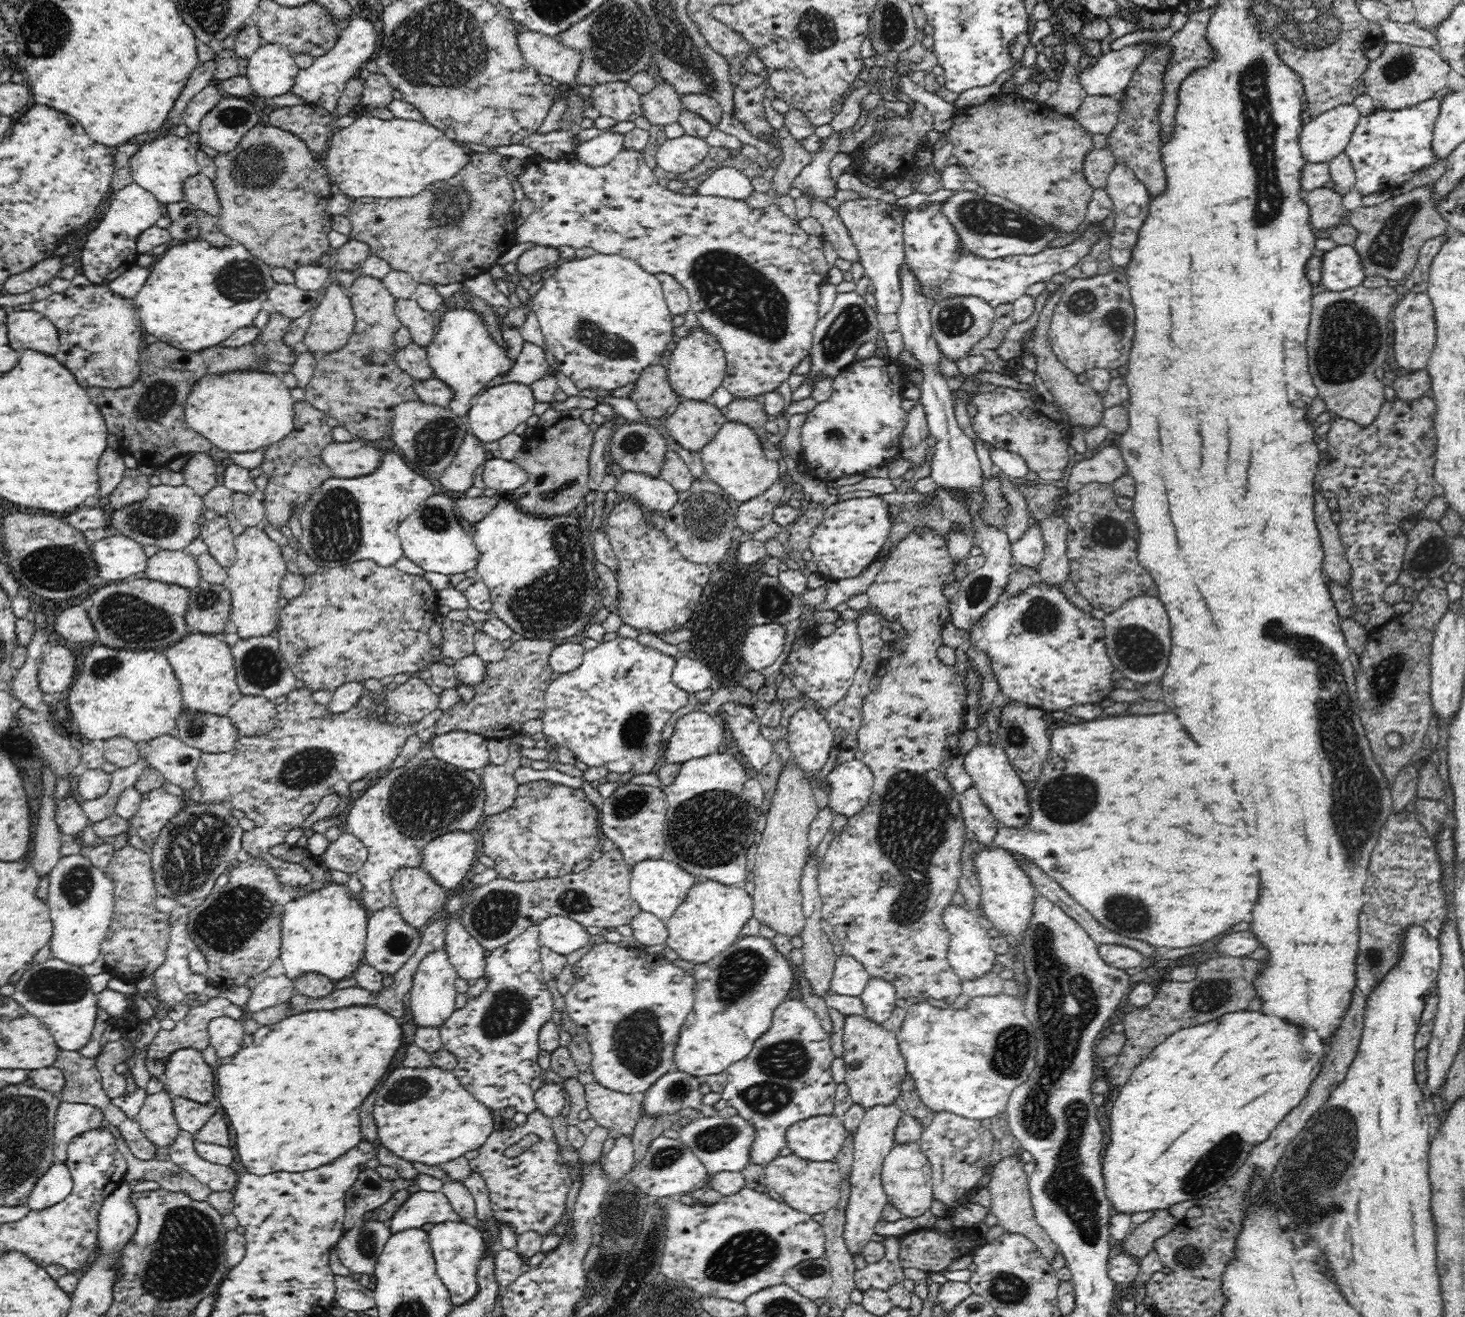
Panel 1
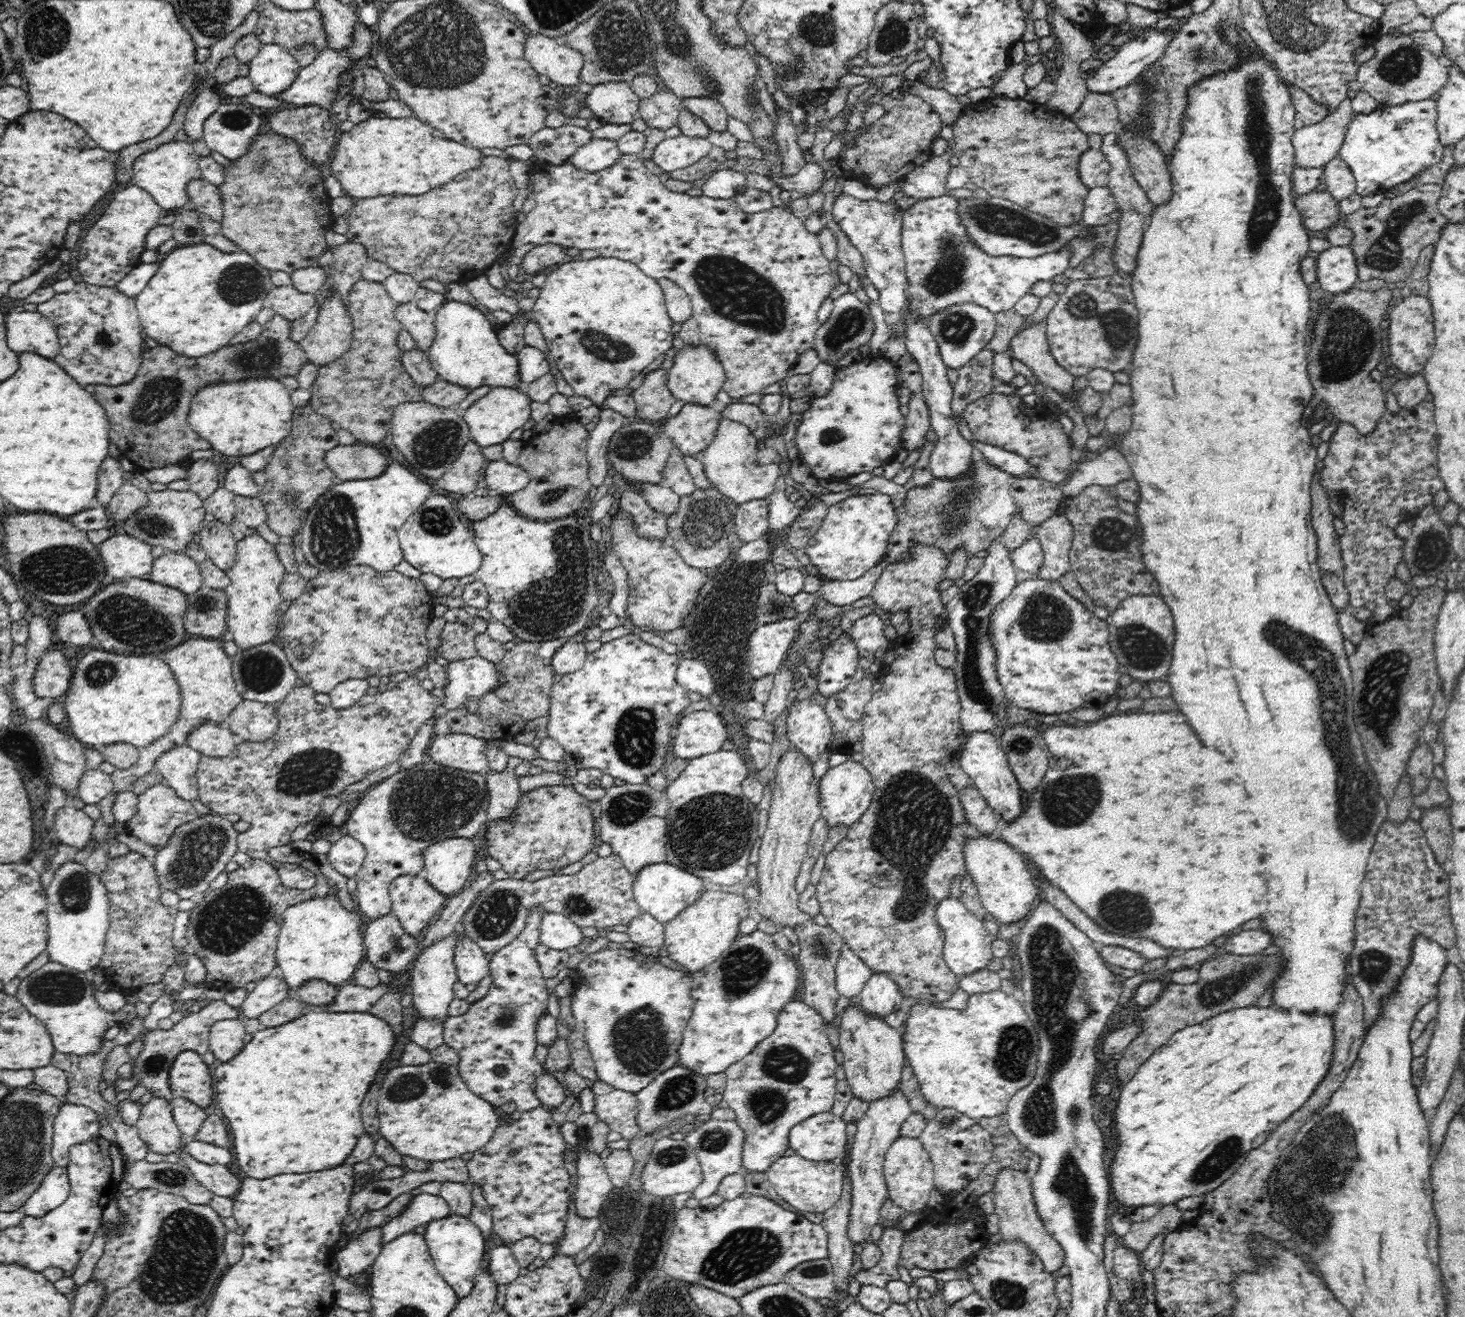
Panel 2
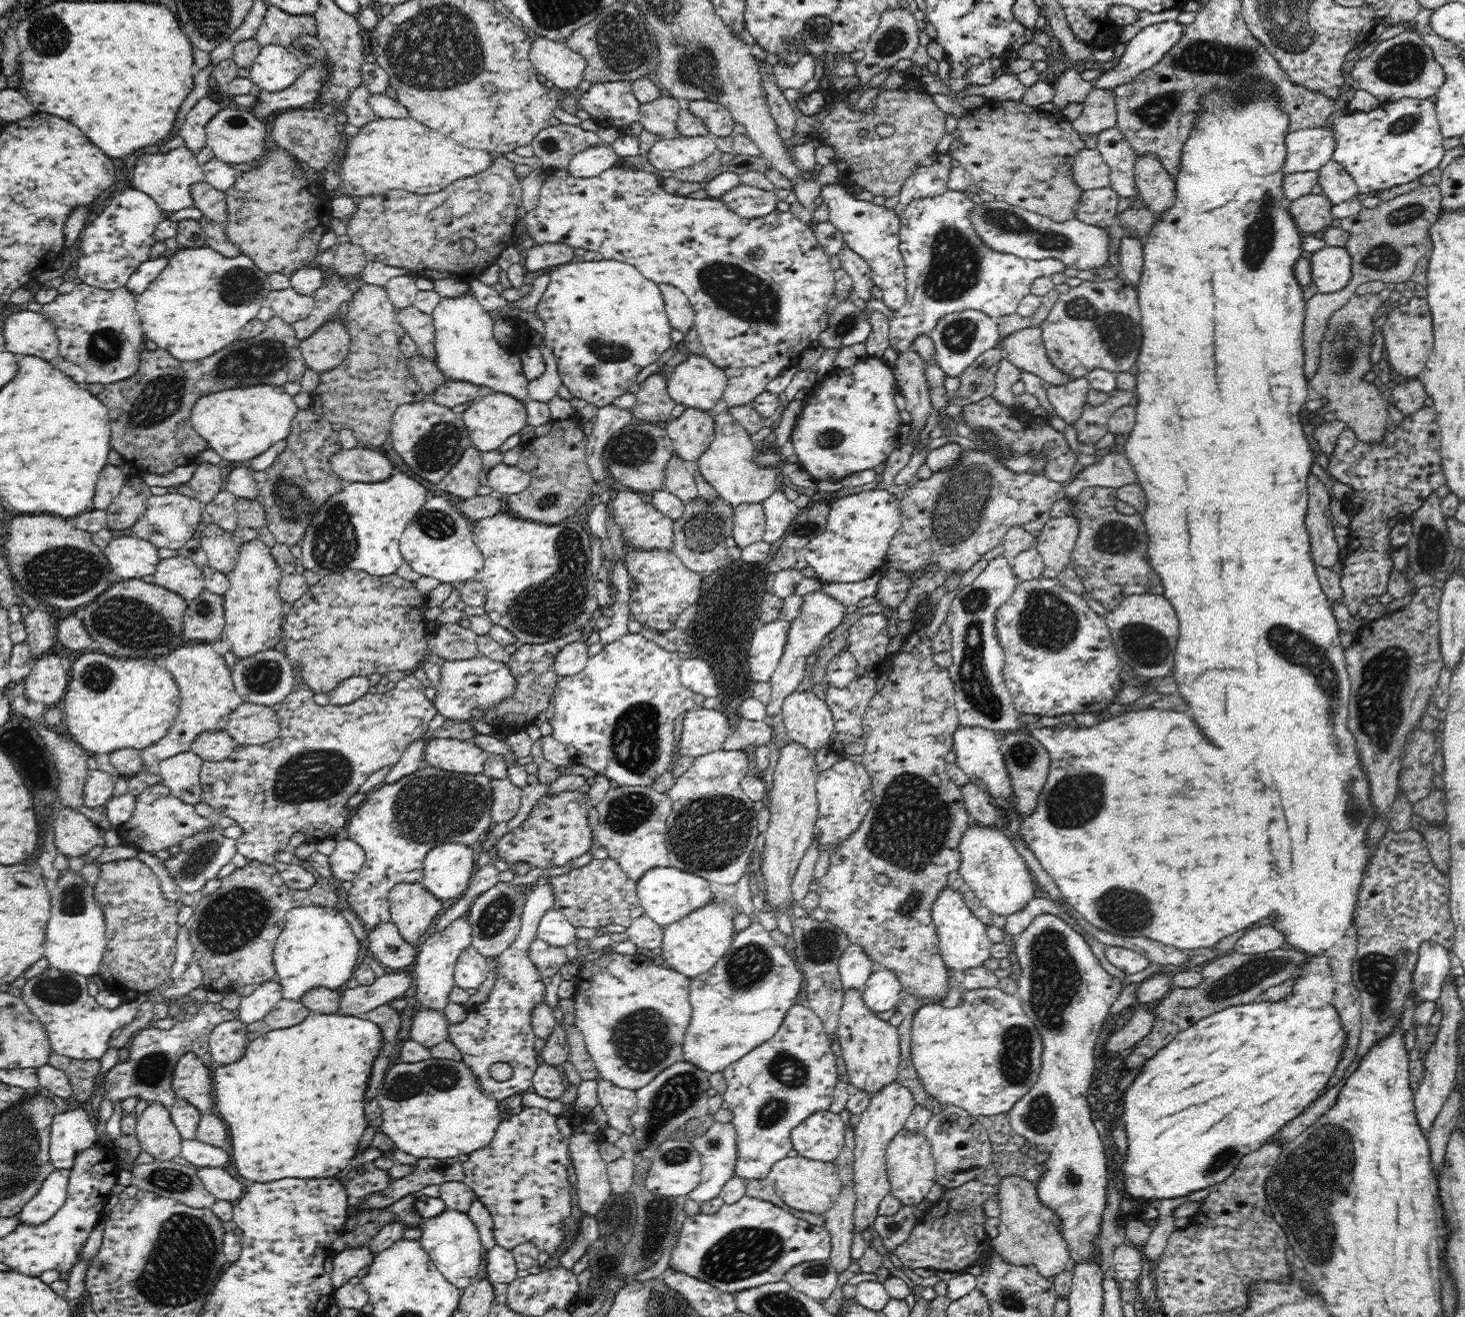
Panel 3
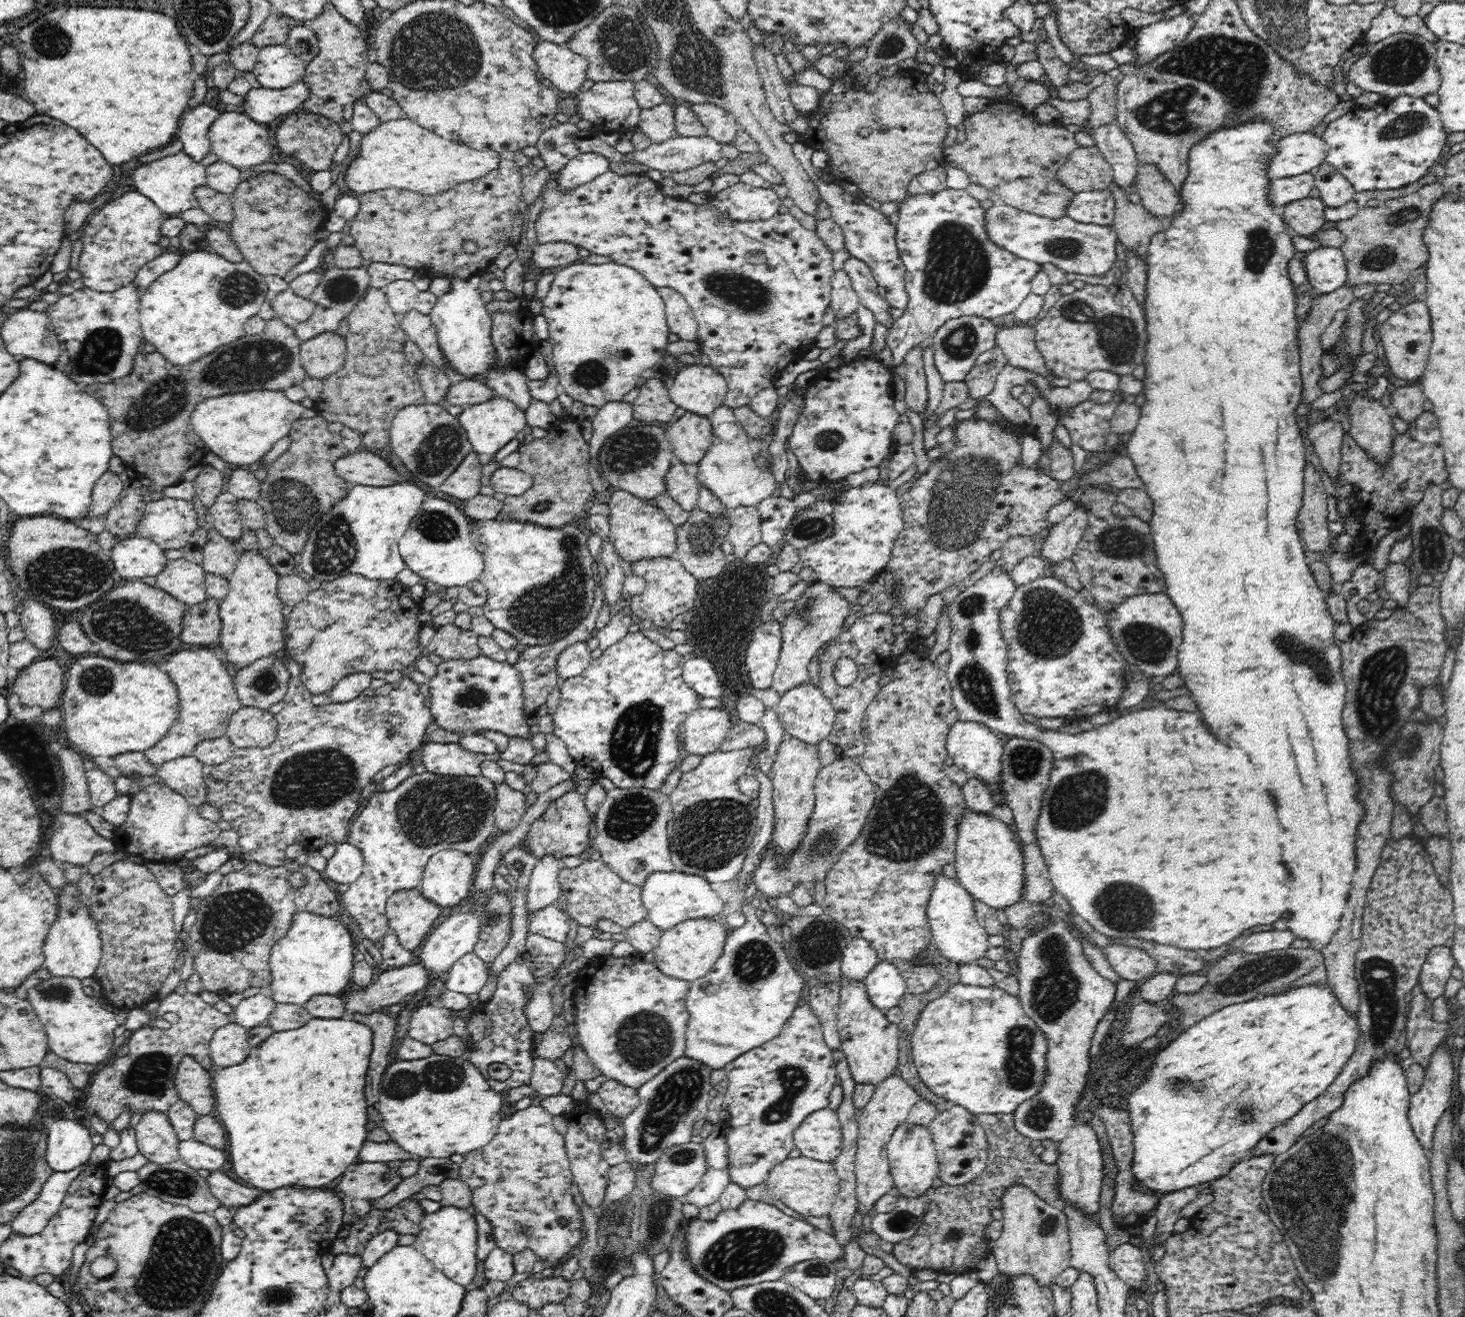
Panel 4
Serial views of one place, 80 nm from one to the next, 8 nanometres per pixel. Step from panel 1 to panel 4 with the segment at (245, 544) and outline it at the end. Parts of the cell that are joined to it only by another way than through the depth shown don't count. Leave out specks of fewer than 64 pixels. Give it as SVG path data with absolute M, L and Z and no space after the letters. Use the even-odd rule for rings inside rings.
M246 552L239 556L234 572L228 582L230 583L228 596L221 599L218 614L222 619L222 629L219 636L219 647L225 653L224 664L230 664L237 672L255 663L258 659L284 655L286 649L286 617L282 613L283 602L277 593L279 575L267 562L264 554Z

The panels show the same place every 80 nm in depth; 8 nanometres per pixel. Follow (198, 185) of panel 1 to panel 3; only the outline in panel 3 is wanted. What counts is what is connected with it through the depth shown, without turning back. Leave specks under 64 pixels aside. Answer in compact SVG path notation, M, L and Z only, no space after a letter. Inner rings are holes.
M206 181L193 184L191 195L193 207L201 210L209 222L223 223L228 220L227 196Z

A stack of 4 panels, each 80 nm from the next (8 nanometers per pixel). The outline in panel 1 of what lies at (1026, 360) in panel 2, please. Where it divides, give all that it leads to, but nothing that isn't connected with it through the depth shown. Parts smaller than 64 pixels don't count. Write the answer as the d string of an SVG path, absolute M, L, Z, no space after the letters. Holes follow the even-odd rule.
M1063 286L1059 292L1053 292L1053 297L1046 302L1043 307L1039 319L1037 321L1035 329L1033 329L1033 336L1029 339L1022 339L1021 350L1030 354L1035 358L1036 373L1044 382L1044 386L1052 392L1055 401L1060 404L1060 406L1066 410L1066 414L1069 414L1069 423L1072 426L1088 426L1096 427L1100 418L1102 418L1102 412L1104 411L1103 400L1101 395L1097 393L1094 389L1089 389L1086 384L1078 383L1076 375L1056 358L1054 351L1050 348L1048 330L1050 328L1051 316L1060 297L1063 294Z

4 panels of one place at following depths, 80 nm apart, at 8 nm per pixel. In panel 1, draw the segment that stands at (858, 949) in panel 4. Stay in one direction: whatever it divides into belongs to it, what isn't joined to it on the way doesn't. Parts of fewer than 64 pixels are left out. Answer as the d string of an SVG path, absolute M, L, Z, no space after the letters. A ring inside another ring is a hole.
M843 952L837 956L830 991L843 996L860 997L870 980L864 965Z

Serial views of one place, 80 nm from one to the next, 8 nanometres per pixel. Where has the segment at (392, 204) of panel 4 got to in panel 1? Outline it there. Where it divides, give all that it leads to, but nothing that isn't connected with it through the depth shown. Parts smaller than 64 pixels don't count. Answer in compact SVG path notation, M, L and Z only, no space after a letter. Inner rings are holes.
M497 152L476 153L472 156L472 162L461 168L460 172L447 181L432 184L422 194L398 198L353 199L344 214L351 223L348 238L368 244L370 254L388 262L394 270L411 274L421 284L462 283L467 278L488 272L496 259L513 246L517 230L514 225L517 216L512 212L515 190L502 160L503 156Z

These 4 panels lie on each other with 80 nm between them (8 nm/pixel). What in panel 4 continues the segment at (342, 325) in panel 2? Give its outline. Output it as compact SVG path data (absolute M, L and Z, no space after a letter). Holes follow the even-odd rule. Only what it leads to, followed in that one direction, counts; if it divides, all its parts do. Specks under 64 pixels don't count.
M324 333L303 341L300 358L305 376L322 379L333 375L345 363L346 345L344 337L336 333Z

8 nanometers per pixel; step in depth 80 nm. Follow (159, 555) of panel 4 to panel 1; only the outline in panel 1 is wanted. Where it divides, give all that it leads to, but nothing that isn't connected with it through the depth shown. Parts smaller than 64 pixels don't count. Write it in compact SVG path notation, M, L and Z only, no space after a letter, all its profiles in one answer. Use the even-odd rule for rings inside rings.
M124 535L107 536L94 542L92 550L98 563L99 577L114 583L145 572L150 558L143 549L142 544Z

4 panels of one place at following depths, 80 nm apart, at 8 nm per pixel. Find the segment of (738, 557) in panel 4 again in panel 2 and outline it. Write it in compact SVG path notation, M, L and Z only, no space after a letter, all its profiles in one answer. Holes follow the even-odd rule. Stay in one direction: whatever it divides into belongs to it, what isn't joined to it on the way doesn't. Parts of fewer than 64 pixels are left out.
M750 500L737 506L733 531L743 543L765 539L771 526L769 500Z

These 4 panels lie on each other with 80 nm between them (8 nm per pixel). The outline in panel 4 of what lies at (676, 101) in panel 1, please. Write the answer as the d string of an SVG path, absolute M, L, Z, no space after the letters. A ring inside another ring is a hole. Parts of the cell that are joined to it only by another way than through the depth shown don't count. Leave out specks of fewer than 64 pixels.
M662 103L654 108L642 109L637 126L652 142L660 144L671 139L675 131L674 105Z

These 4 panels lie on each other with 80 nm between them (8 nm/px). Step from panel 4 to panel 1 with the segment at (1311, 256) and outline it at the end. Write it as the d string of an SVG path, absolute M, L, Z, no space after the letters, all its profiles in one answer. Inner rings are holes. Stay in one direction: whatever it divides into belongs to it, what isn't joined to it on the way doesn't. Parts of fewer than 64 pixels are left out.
M1336 245L1327 250L1321 257L1321 283L1327 291L1343 292L1361 285L1364 280L1364 269L1360 263L1358 251L1350 245Z

